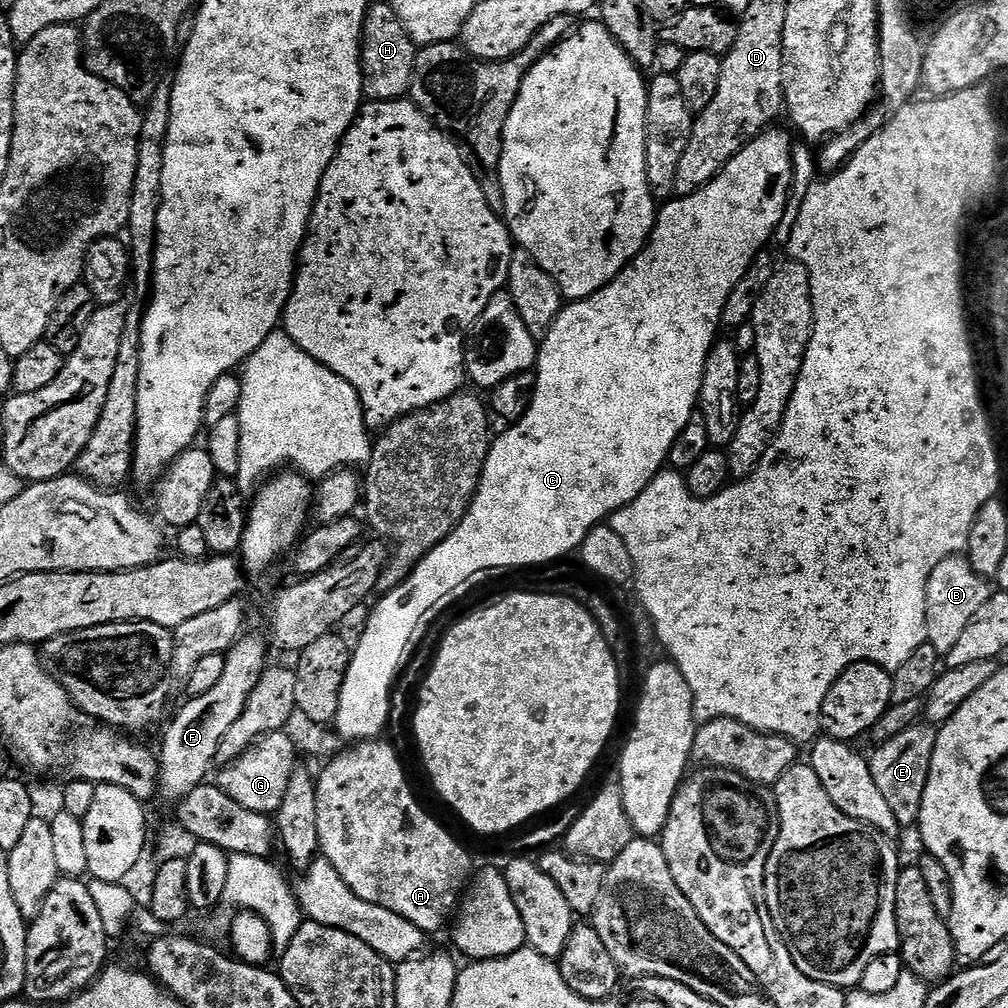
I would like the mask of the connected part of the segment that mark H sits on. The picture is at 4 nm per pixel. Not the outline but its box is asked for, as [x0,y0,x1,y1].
[360,3,418,100]

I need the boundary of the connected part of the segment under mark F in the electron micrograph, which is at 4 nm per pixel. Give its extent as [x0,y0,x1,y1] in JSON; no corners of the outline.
[158,635,269,798]

